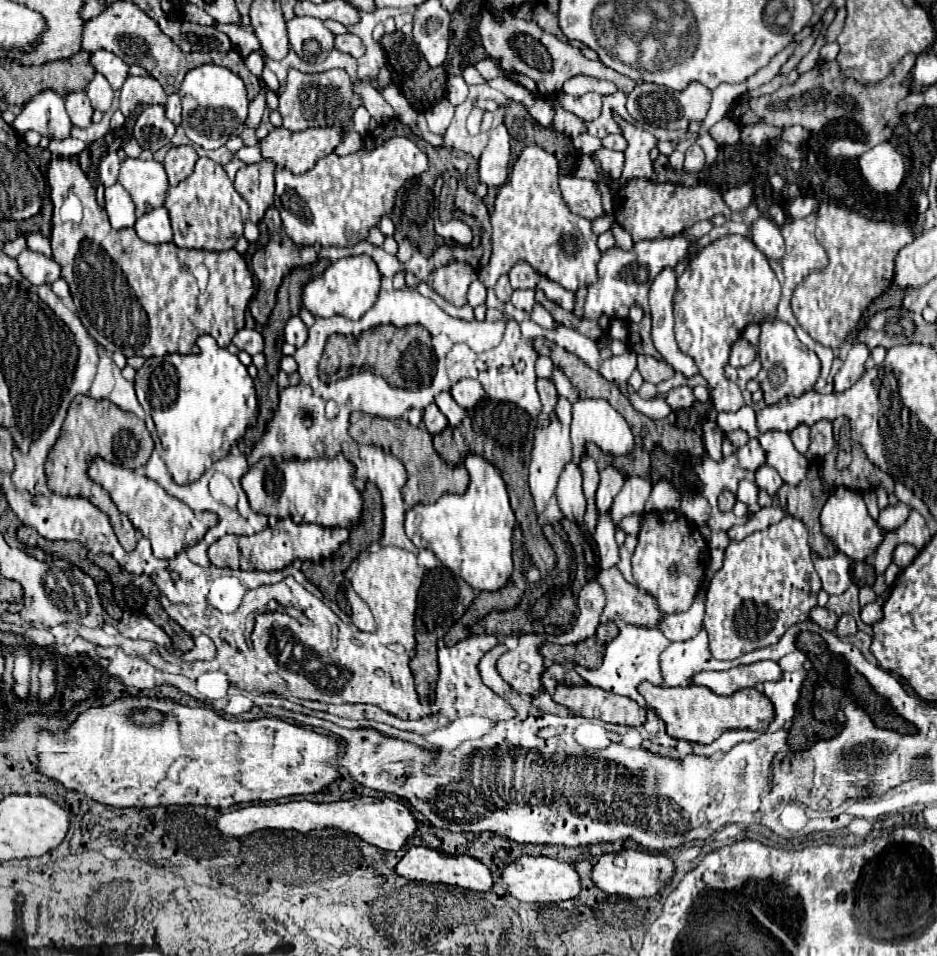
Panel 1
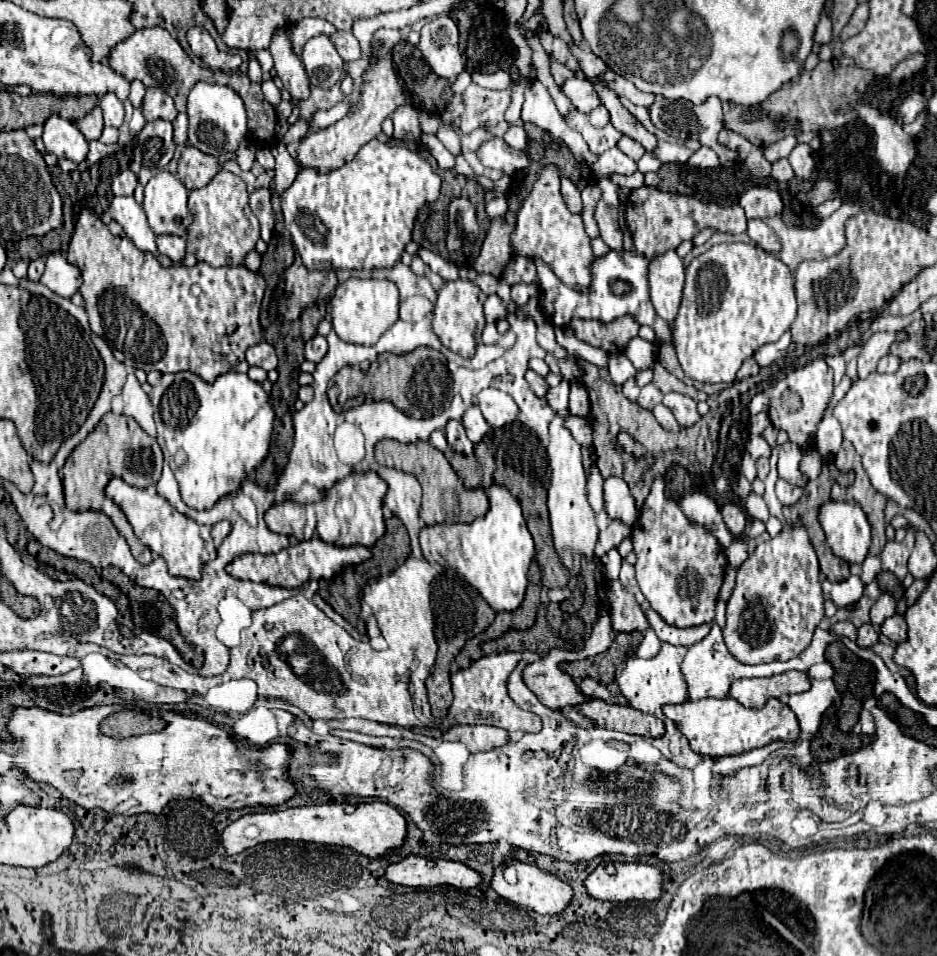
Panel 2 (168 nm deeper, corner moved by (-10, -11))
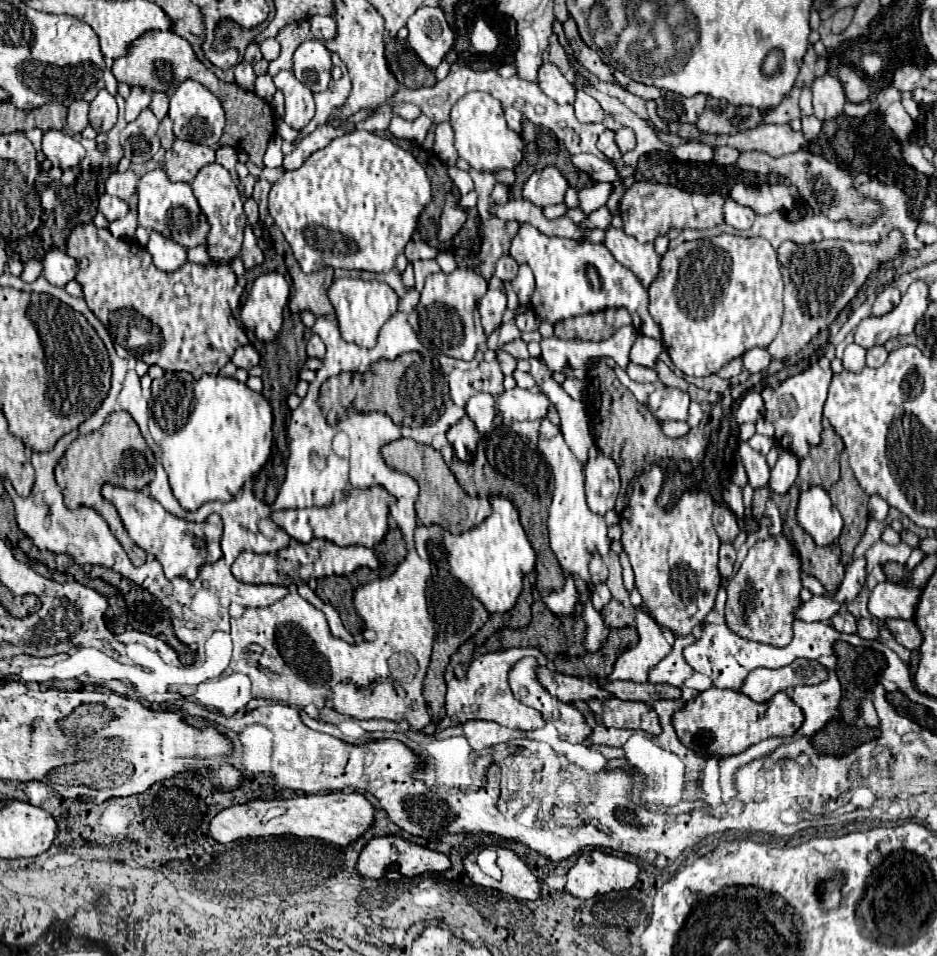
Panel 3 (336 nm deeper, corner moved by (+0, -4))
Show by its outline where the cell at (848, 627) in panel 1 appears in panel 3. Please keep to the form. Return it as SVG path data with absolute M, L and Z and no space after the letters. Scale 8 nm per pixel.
M857 619L857 635L861 639L877 639L879 631L871 619Z

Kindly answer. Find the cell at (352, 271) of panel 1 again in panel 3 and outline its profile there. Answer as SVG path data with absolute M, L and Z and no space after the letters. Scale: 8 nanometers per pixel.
M343 277L343 279L335 279L333 285L329 287L329 301L335 309L341 337L361 347L373 347L381 325L397 311L399 297L387 283L381 283L377 279L363 281L363 279Z

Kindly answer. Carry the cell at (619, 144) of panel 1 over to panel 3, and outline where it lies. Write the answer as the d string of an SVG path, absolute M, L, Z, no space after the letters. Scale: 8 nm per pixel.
M621 127L615 131L615 143L621 153L627 153L635 147L635 133L629 127Z

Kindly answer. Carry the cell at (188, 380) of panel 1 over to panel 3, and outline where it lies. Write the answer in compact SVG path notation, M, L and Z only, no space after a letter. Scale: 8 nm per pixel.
M167 371L161 379L153 379L151 391L149 409L153 423L149 431L163 451L161 463L169 475L171 491L183 509L195 511L209 501L231 501L243 483L267 463L273 445L271 407L261 393L251 391L245 383L223 375L205 375L195 381L185 371Z

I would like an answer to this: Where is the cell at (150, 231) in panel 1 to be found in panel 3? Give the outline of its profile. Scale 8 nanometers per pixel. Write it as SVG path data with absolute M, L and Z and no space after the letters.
M151 233L147 251L153 257L153 263L163 269L163 271L173 271L177 267L181 267L187 261L187 253L185 247L181 247L175 241L169 241L167 237L163 237L161 233Z

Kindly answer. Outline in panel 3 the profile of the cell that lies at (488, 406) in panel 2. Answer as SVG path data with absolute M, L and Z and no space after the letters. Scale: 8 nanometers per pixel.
M509 389L501 395L495 395L495 415L503 423L525 421L525 419L543 419L551 401L543 393L531 393L527 389Z

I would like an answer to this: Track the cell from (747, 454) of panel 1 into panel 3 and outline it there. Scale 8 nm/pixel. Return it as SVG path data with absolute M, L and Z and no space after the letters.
M747 443L739 445L739 455L741 455L741 463L745 465L745 471L747 471L747 477L749 477L749 485L753 489L763 487L769 481L769 467L767 467L765 457L759 451L751 449Z

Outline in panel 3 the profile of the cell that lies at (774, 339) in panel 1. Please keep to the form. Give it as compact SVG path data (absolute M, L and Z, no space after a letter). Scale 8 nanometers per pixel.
M821 357L813 365L809 365L805 371L785 379L777 389L765 387L761 391L761 397L765 401L765 419L773 423L775 440L783 447L793 451L797 457L805 457L809 453L809 447L817 445L821 441L821 411L827 399L827 389L831 383L831 369L827 365L829 361Z

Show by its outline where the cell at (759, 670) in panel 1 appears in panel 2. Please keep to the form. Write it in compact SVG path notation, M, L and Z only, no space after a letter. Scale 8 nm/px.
M793 670L771 678L735 680L729 690L729 696L747 708L763 708L769 698L783 698L789 694L805 692L807 688L811 688L807 672Z

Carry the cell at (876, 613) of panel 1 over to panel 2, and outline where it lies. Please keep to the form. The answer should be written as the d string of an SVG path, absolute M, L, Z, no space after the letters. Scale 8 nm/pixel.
M895 614L895 616L891 616L891 618L887 618L887 620L883 622L881 632L883 632L889 640L893 640L893 642L899 644L899 642L907 640L907 622L905 622L905 618L903 618L901 614Z

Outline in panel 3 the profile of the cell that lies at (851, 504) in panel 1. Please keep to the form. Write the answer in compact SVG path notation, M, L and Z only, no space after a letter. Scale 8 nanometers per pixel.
M811 487L801 493L797 521L821 547L835 543L845 525L839 509L831 503L823 487Z

